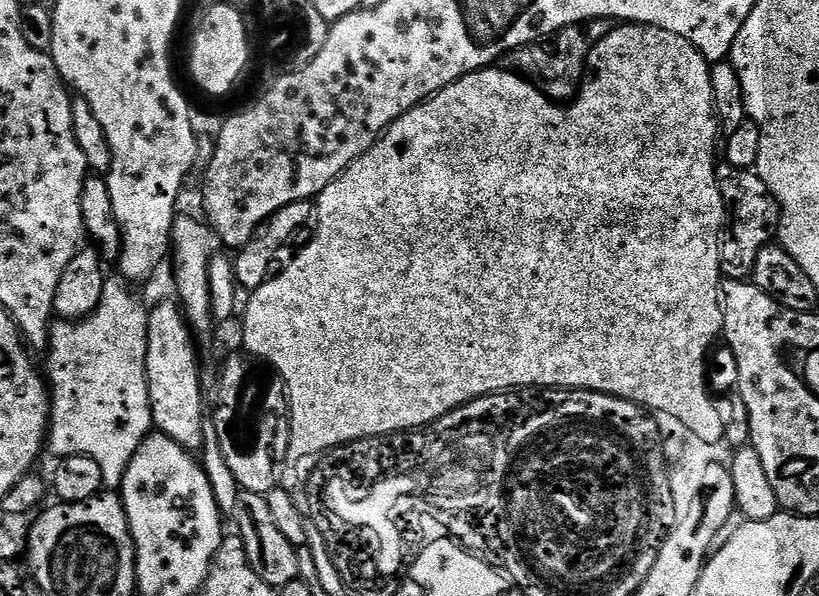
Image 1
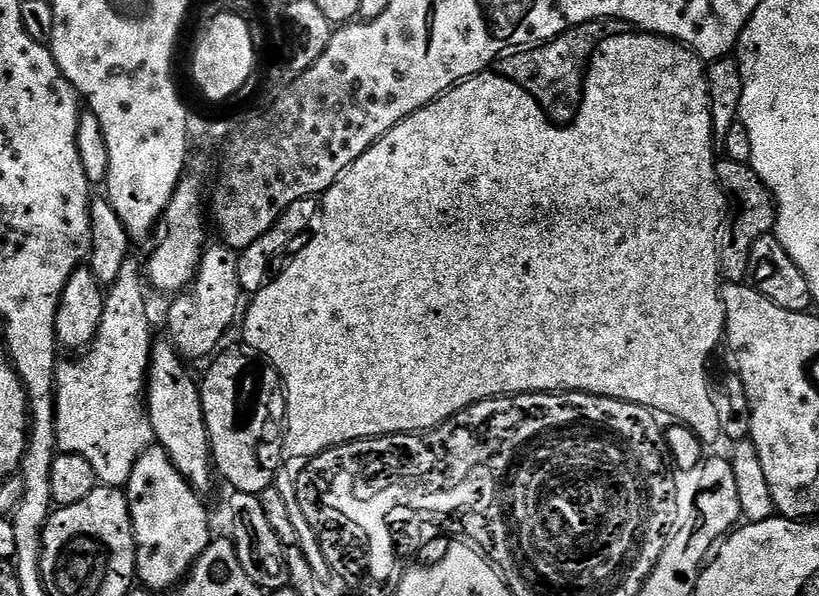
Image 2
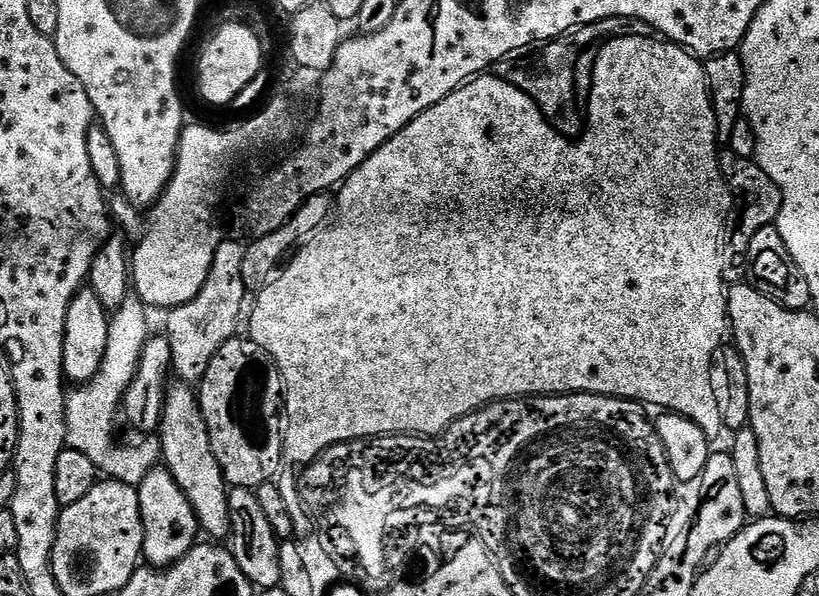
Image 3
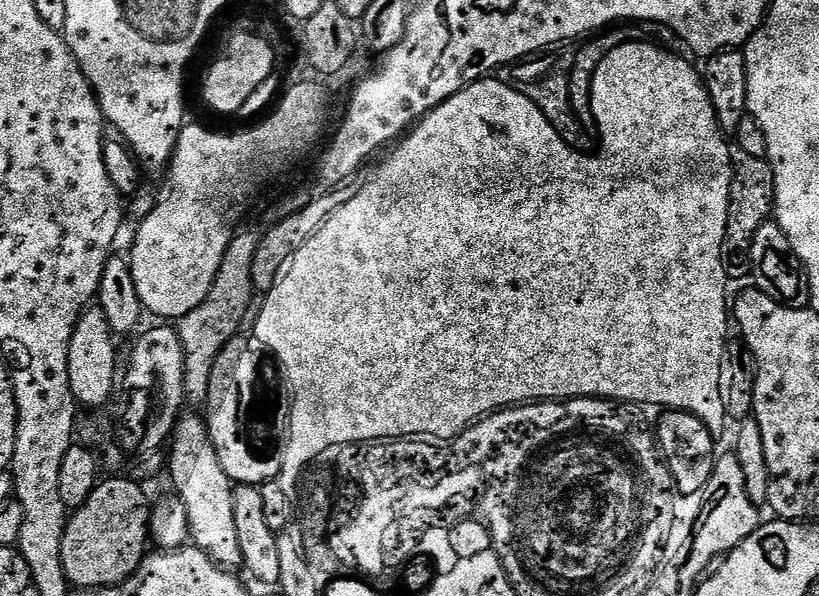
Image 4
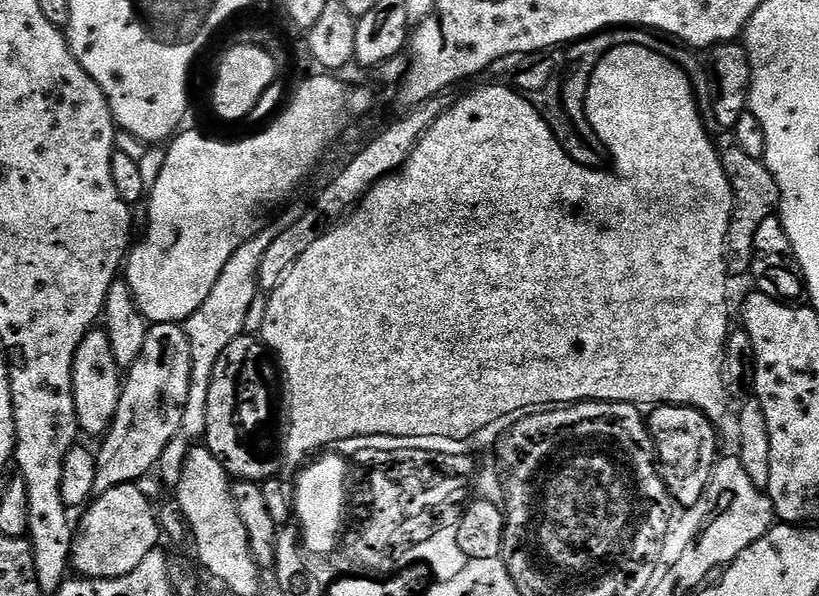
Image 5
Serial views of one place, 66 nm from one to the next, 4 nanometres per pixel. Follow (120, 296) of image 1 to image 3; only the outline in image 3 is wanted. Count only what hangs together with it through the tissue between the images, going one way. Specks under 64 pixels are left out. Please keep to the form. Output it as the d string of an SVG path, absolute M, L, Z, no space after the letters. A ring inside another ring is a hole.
M133 294L117 312L111 313L106 358L98 374L87 384L73 387L67 393L66 402L67 447L78 450L78 454L86 454L86 458L94 462L97 473L103 474L107 479L133 486L139 486L146 478L146 474L157 467L162 460L159 439L149 439L152 440L149 444L140 444L137 448L116 444L116 415L118 417L121 415L124 395L134 382L142 350L150 335L147 311L149 312L149 309L144 301Z

